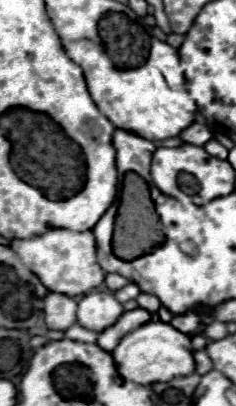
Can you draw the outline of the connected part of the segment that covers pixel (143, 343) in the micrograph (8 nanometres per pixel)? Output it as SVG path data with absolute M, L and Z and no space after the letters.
M146 323L130 331L112 353L118 373L132 383L152 385L158 381L172 381L176 377L186 377L194 373L194 349L190 337L174 329L170 323Z

